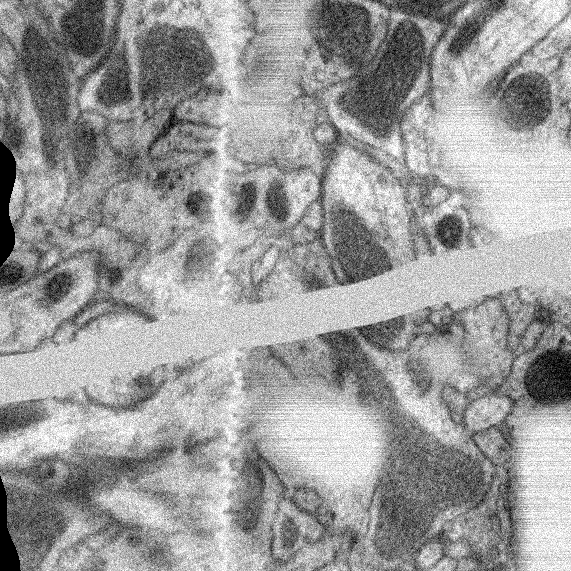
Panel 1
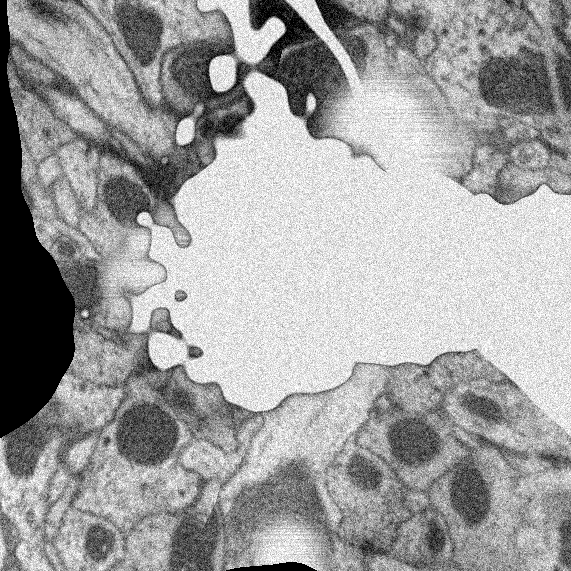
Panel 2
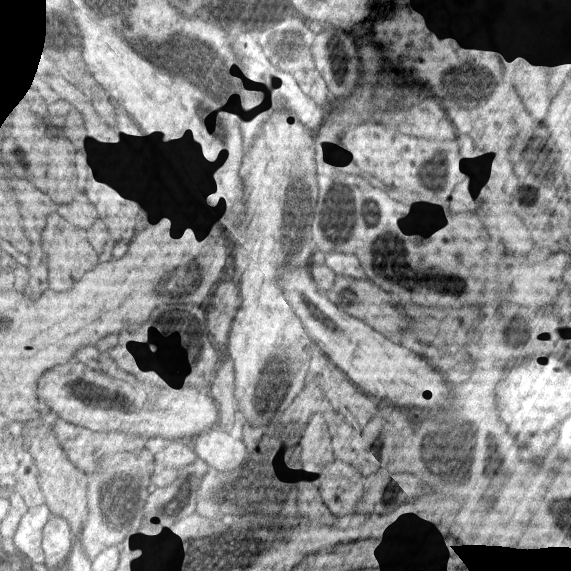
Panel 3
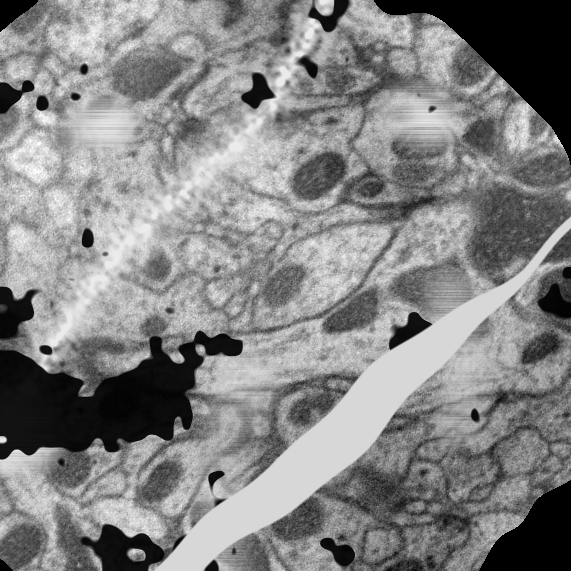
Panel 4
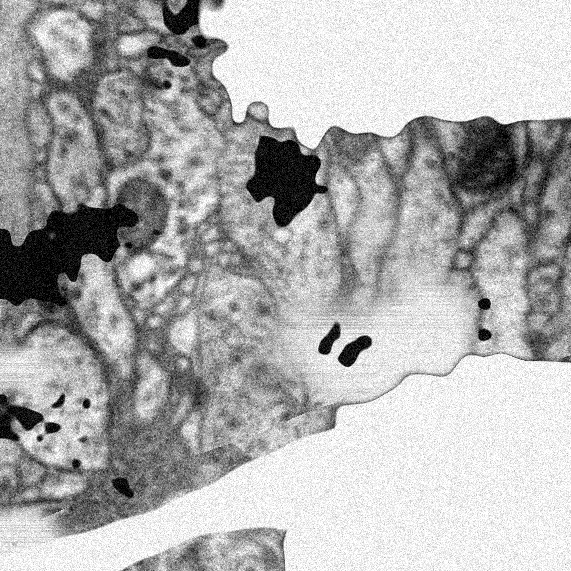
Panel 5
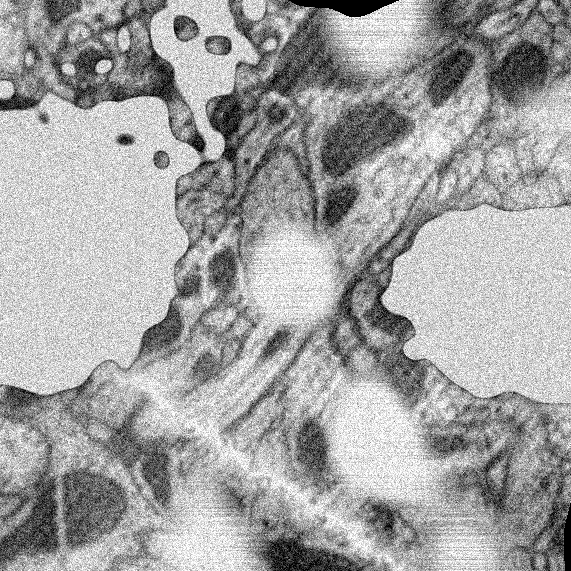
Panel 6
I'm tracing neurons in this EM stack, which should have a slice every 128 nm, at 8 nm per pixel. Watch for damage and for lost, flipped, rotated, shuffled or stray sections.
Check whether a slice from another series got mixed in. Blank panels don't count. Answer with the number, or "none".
5

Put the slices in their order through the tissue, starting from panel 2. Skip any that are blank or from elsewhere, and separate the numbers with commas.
2, 1, 3, 6, 4

